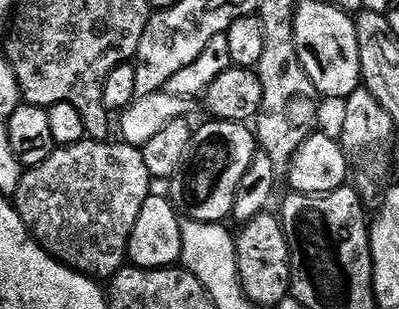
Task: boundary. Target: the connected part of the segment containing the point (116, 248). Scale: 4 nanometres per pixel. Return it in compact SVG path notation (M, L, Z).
M87 139L80 143L55 148L54 152L48 154L39 165L31 166L23 172L22 182L19 183L16 194L16 208L18 214L22 217L22 222L25 223L26 228L30 230L30 236L33 237L51 257L58 258L63 265L69 265L71 269L76 269L79 273L87 274L94 279L103 279L102 277L106 277L105 279L113 278L114 274L127 264L130 236L136 227L136 219L140 219L140 211L144 207L146 200L152 195L152 189L150 189L152 178L148 167L144 163L144 155L142 154L141 148L125 143L117 143L118 145L110 144L111 142L109 140L92 141Z

